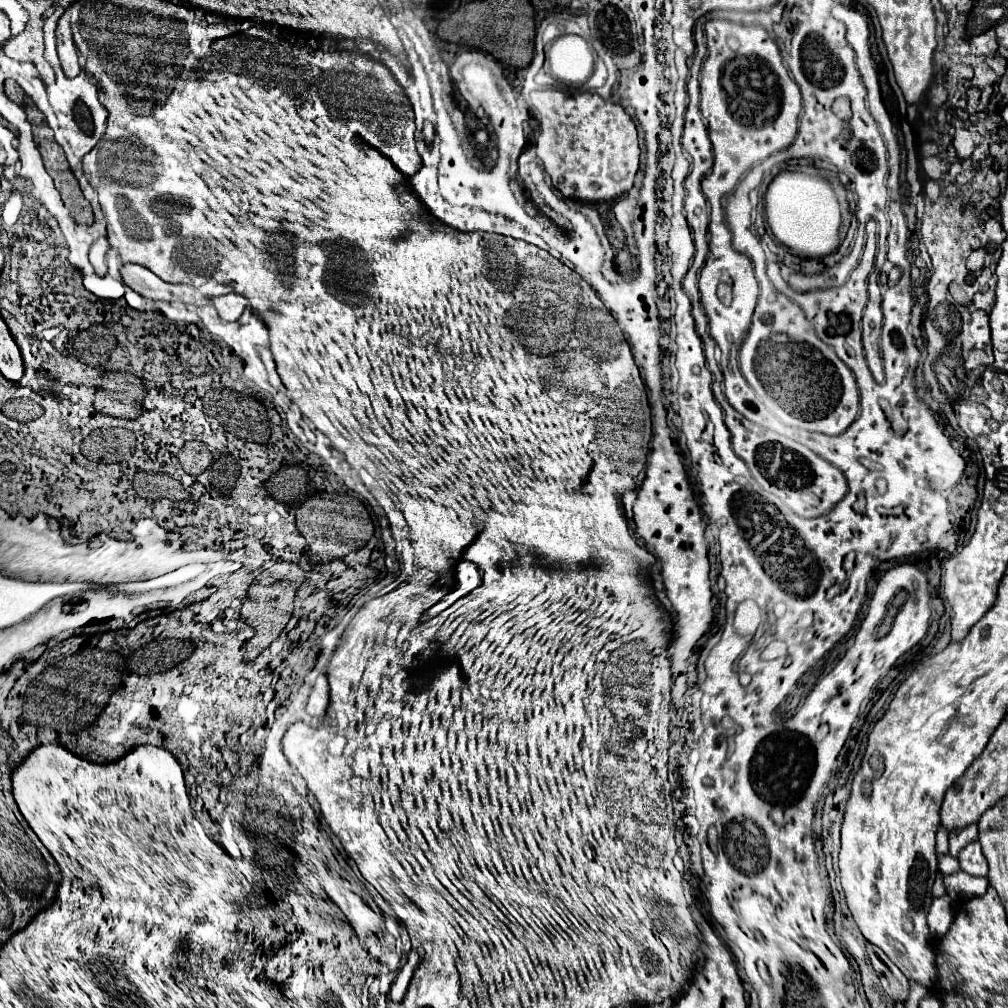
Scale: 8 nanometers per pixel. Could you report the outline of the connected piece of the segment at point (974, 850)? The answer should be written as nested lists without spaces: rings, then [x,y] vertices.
[[[979,841],[969,843],[961,853],[959,853],[959,863],[961,869],[973,877],[987,877],[987,859],[983,857],[983,851],[979,847]]]

